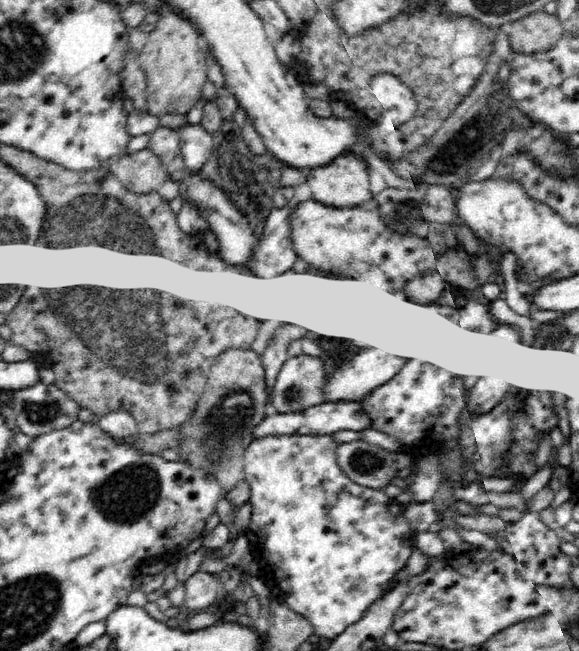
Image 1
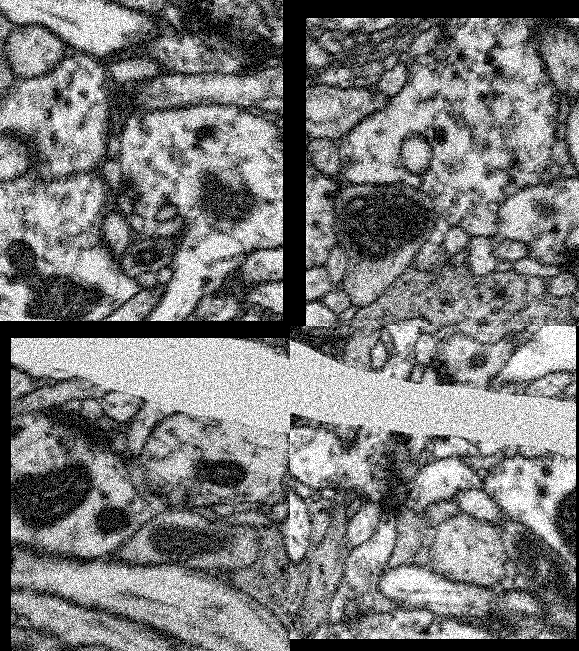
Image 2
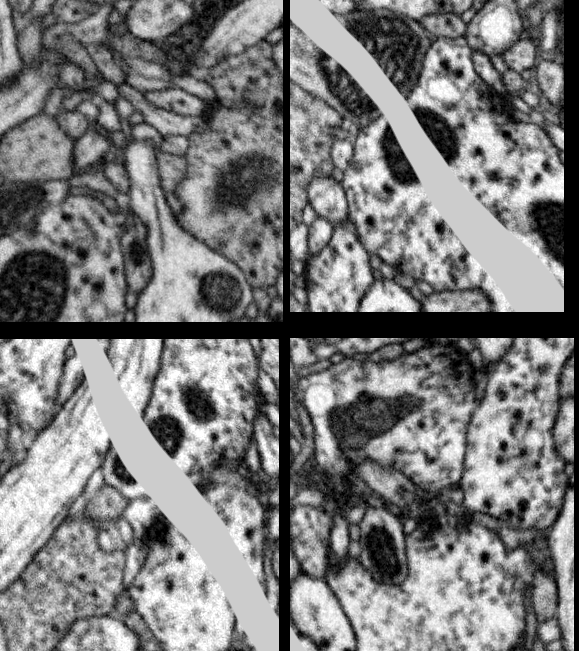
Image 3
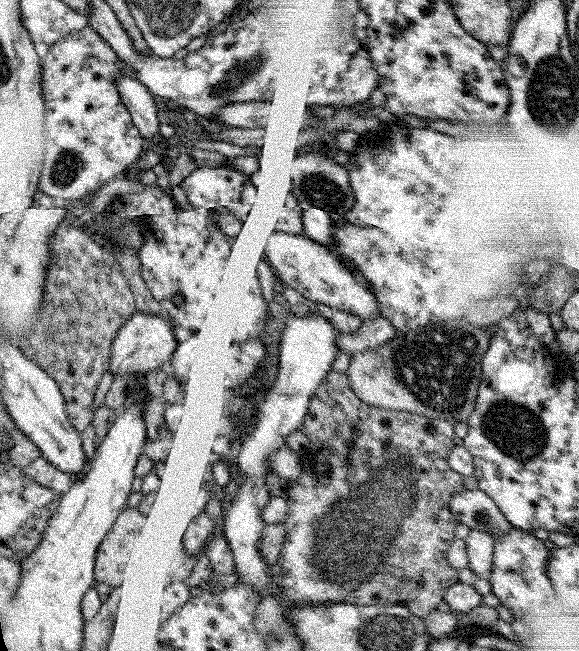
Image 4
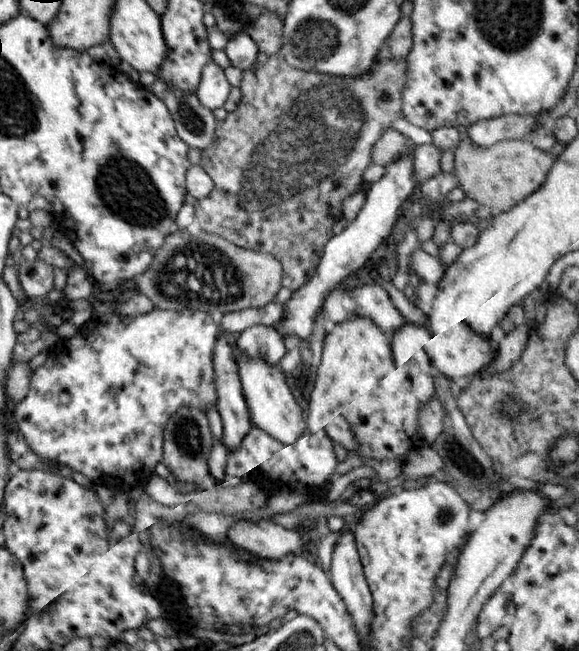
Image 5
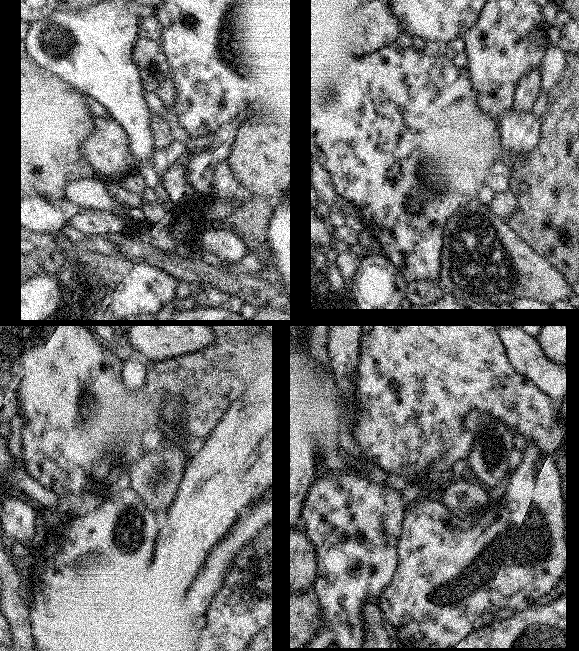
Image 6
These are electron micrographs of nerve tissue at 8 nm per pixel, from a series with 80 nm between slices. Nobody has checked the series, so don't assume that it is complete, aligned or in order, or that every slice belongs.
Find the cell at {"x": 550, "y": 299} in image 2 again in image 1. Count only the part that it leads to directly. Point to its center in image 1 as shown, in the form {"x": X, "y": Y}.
{"x": 125, "y": 328}

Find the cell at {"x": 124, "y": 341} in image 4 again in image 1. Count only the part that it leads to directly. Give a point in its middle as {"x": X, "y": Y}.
{"x": 346, "y": 182}

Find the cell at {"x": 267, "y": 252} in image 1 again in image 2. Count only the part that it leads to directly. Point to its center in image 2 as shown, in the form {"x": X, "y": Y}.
{"x": 376, "y": 464}

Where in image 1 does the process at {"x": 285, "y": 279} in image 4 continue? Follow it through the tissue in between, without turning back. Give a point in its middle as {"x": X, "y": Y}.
{"x": 372, "y": 367}

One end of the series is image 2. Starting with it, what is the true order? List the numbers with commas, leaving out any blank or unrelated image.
2, 6, 3, 4, 5, 1

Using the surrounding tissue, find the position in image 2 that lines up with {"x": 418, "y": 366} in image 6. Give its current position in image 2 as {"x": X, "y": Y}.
{"x": 225, "y": 157}

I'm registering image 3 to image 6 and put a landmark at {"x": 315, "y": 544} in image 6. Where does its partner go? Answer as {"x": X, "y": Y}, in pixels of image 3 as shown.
{"x": 550, "y": 456}

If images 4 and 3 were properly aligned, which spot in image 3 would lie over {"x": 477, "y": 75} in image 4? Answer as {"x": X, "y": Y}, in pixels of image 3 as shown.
{"x": 547, "y": 481}

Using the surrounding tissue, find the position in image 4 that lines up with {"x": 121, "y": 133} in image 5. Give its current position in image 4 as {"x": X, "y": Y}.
{"x": 545, "y": 480}

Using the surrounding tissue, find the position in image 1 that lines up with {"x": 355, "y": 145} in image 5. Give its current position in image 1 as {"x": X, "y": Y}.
{"x": 130, "y": 215}

